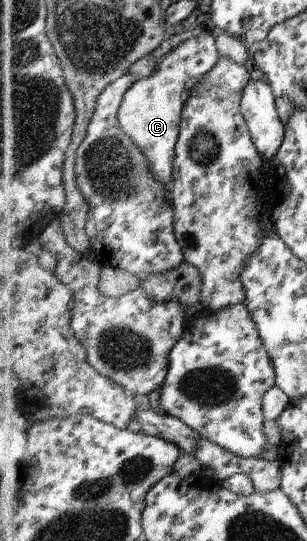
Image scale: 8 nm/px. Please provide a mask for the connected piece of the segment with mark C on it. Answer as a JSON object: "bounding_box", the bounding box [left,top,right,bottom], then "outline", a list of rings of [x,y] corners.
{"bounding_box":[120,33,222,200],"outline":[[[201,33],[200,36],[191,38],[181,42],[181,44],[173,44],[173,48],[169,53],[163,57],[164,62],[155,74],[155,77],[137,82],[134,84],[134,88],[126,95],[126,99],[122,105],[122,111],[120,112],[120,124],[123,131],[143,150],[145,156],[150,161],[152,172],[155,174],[157,181],[162,181],[162,184],[167,186],[169,190],[169,200],[172,196],[172,188],[176,178],[175,175],[175,162],[178,143],[182,136],[183,116],[186,112],[187,102],[187,90],[188,84],[193,78],[203,77],[211,73],[216,65],[220,64],[222,60],[221,54],[219,54],[218,43],[213,36],[209,36],[206,33]]]}

